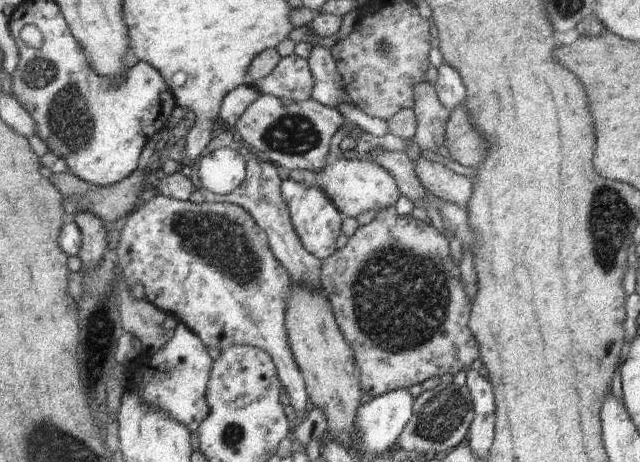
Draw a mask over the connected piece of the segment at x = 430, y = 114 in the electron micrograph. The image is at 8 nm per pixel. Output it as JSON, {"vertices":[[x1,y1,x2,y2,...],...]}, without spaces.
{"vertices":[[428,82,415,87,414,99,414,107,411,107,415,115,413,143,416,143,420,150,438,153,438,147,443,145,449,111,438,101,434,86,430,86]]}

